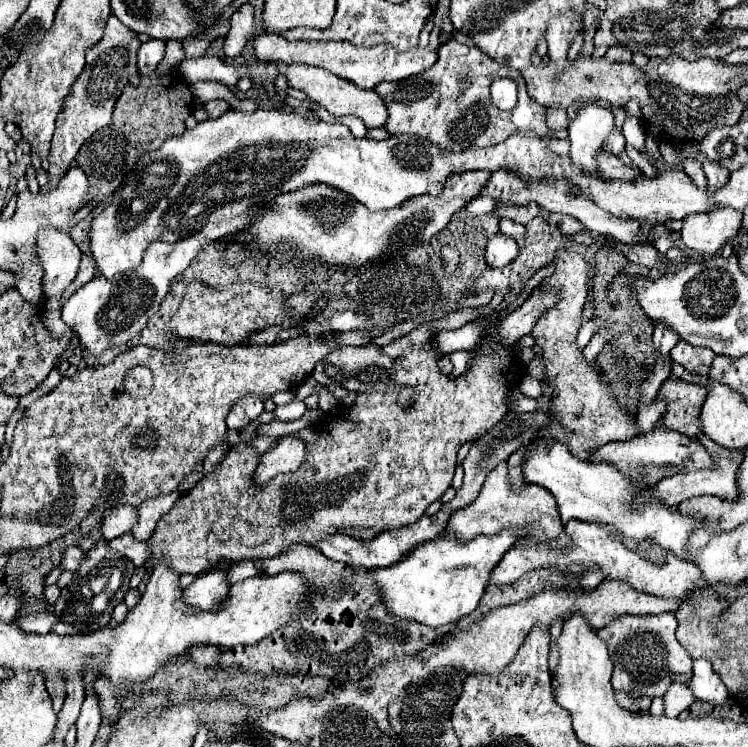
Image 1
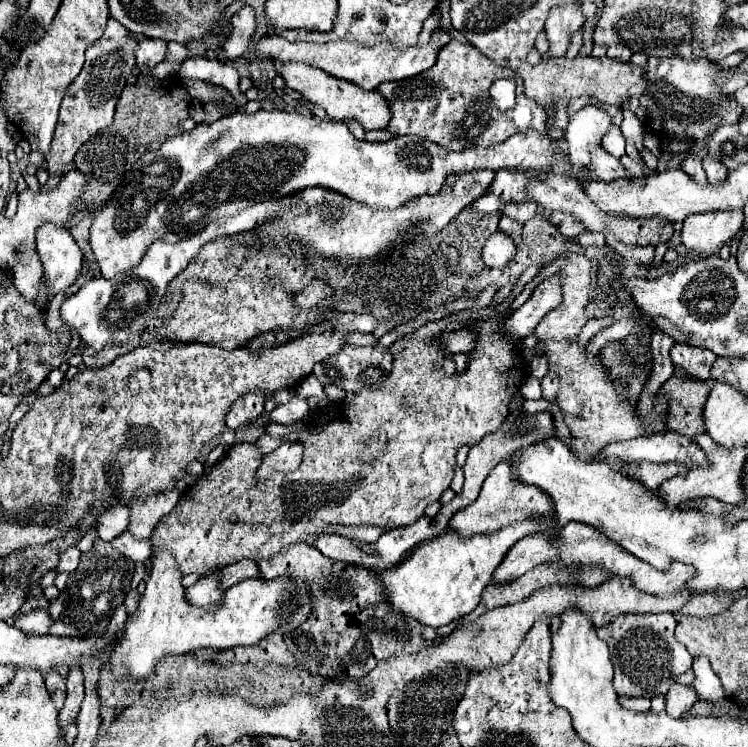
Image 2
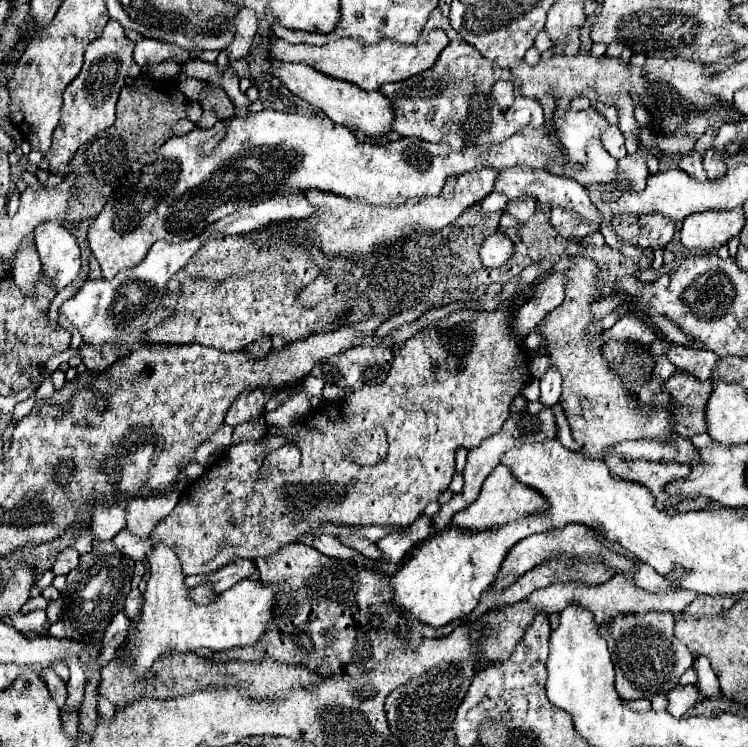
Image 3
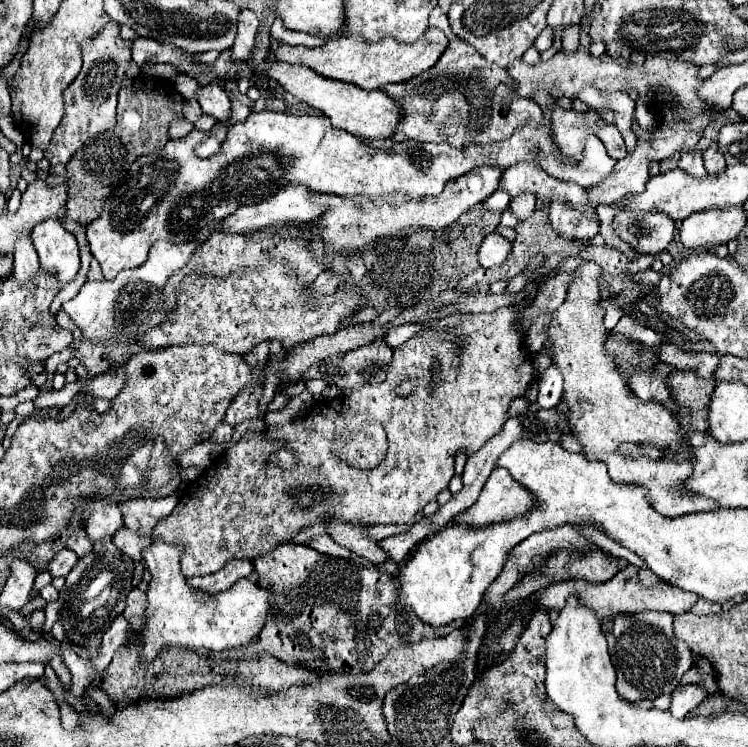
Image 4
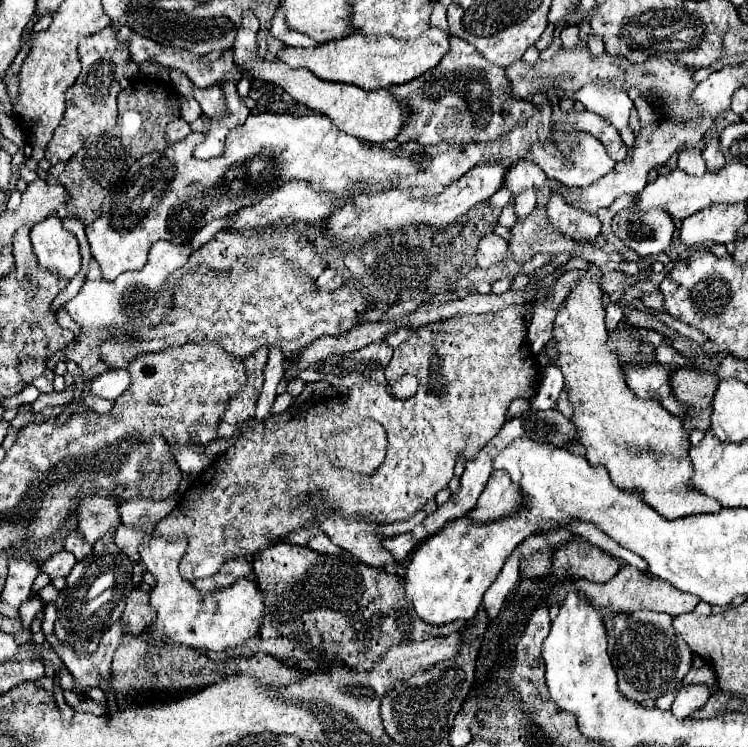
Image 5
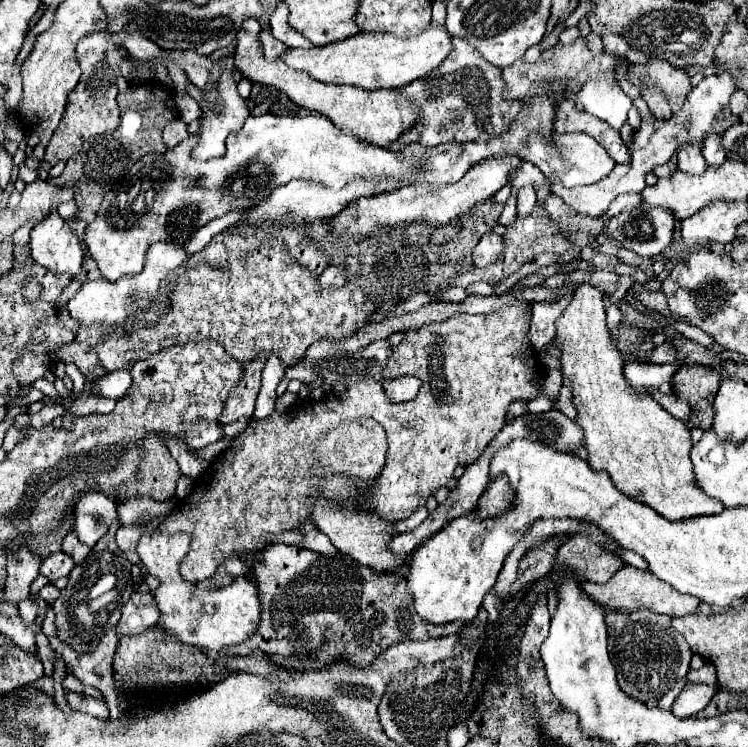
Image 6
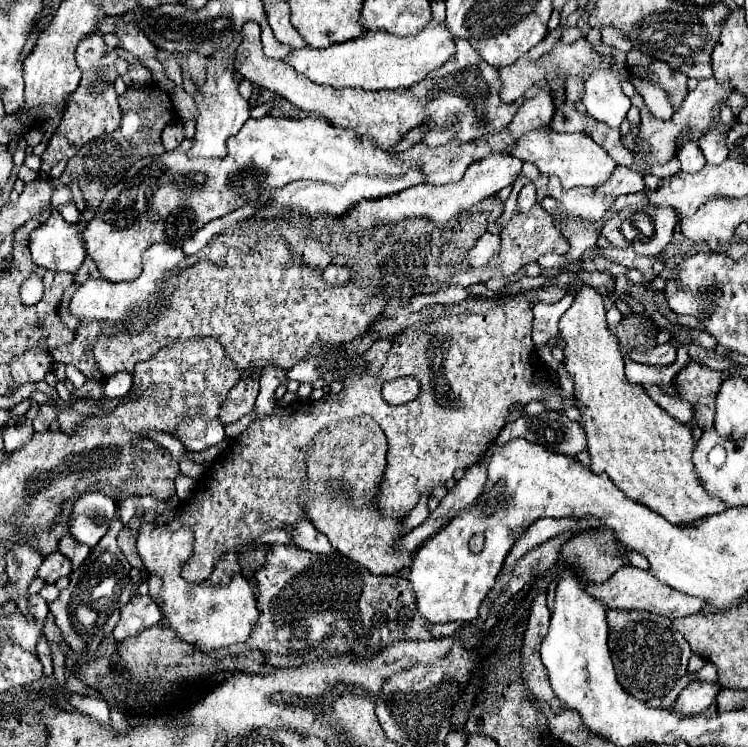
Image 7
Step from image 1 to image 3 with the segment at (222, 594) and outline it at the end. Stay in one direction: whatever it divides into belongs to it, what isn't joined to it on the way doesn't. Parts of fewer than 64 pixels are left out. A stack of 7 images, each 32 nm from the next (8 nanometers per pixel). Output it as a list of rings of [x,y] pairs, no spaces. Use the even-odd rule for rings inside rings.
[[[198,584],[198,586],[190,588],[190,598],[198,604],[208,604],[212,600],[210,596],[218,596],[210,584]]]

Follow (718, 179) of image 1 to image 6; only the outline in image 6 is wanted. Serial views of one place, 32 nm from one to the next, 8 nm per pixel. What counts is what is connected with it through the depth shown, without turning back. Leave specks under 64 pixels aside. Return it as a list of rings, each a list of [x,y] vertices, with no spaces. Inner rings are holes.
[[[710,134],[708,138],[702,140],[704,148],[702,148],[702,156],[706,160],[708,166],[722,166],[726,160],[726,152],[722,148],[722,136],[720,134]]]

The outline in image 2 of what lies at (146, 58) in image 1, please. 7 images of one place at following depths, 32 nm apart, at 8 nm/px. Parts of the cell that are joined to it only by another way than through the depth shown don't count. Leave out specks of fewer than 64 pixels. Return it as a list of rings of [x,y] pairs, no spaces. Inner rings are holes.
[[[142,40],[138,42],[138,48],[136,48],[136,62],[138,62],[138,68],[142,74],[148,74],[154,70],[154,66],[158,62],[162,62],[166,56],[166,42],[164,40]]]

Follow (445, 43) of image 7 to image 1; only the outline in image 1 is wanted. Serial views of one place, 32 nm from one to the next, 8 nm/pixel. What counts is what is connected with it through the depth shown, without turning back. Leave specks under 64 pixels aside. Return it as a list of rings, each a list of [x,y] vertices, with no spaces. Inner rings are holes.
[[[268,32],[254,38],[254,54],[262,62],[284,62],[284,64],[302,62],[310,66],[320,66],[336,76],[354,82],[364,90],[372,90],[376,84],[384,80],[392,82],[392,80],[404,80],[412,74],[420,74],[422,70],[428,68],[428,62],[430,66],[436,62],[436,50],[430,50],[428,54],[428,48],[414,48],[400,54],[386,44],[378,44],[372,48],[358,48],[350,42],[288,42],[284,36]]]

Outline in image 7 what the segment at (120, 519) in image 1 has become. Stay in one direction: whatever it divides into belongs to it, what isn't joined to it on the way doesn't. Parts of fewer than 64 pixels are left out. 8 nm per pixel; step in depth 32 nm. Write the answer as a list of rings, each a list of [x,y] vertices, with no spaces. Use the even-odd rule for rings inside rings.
[[[100,492],[82,494],[70,516],[70,534],[86,546],[96,546],[96,542],[106,534],[110,518],[116,514],[116,502]]]

